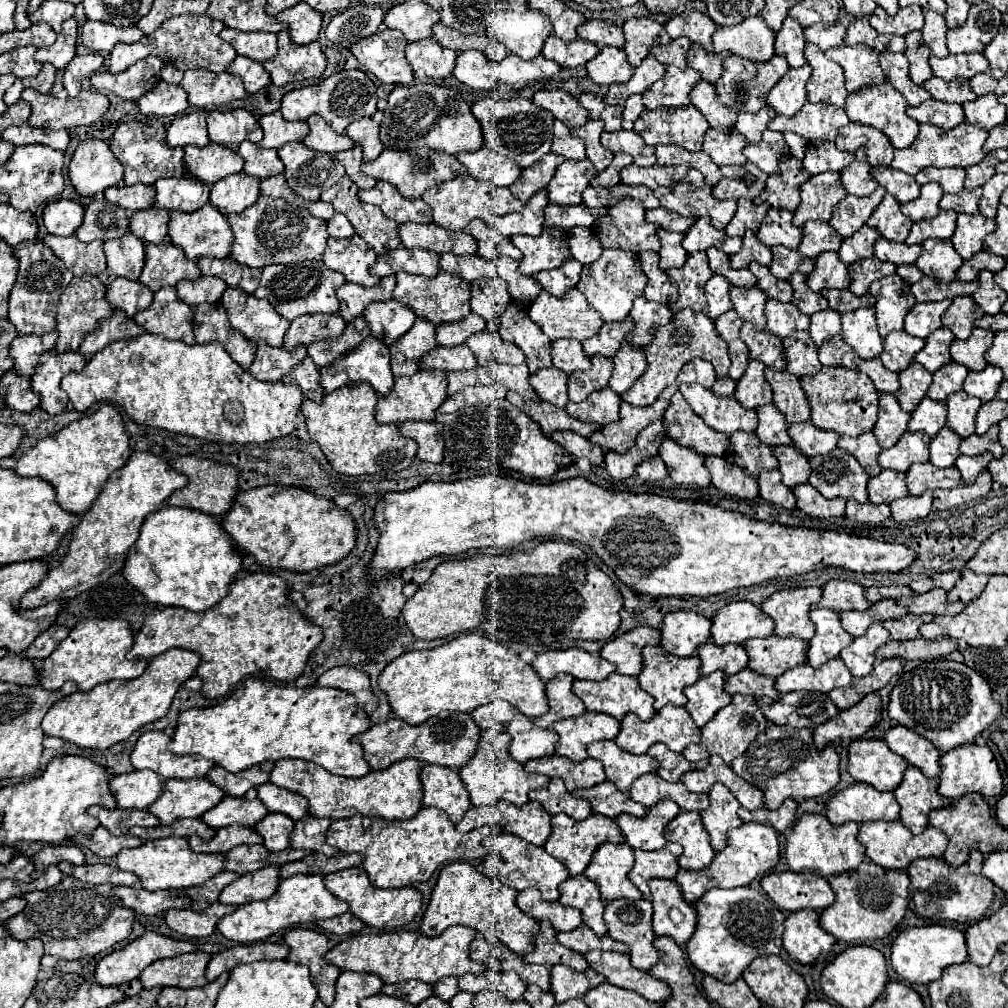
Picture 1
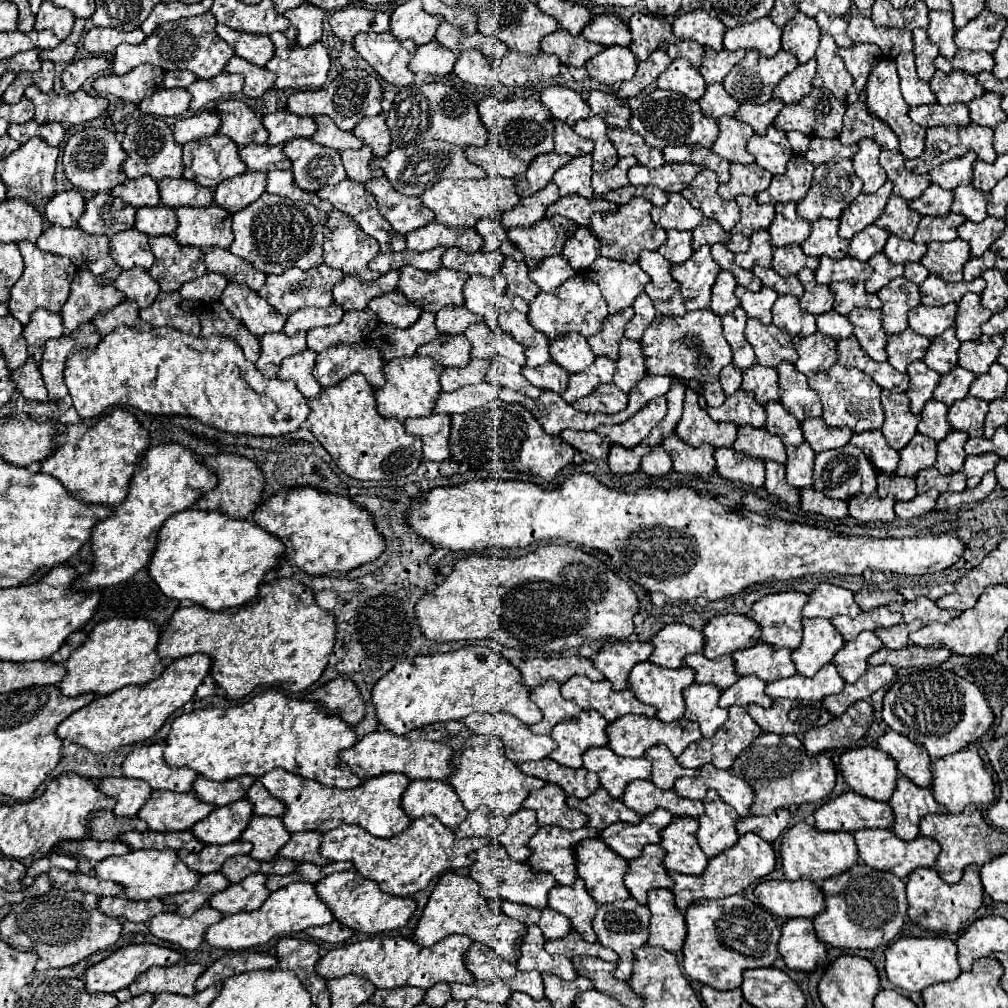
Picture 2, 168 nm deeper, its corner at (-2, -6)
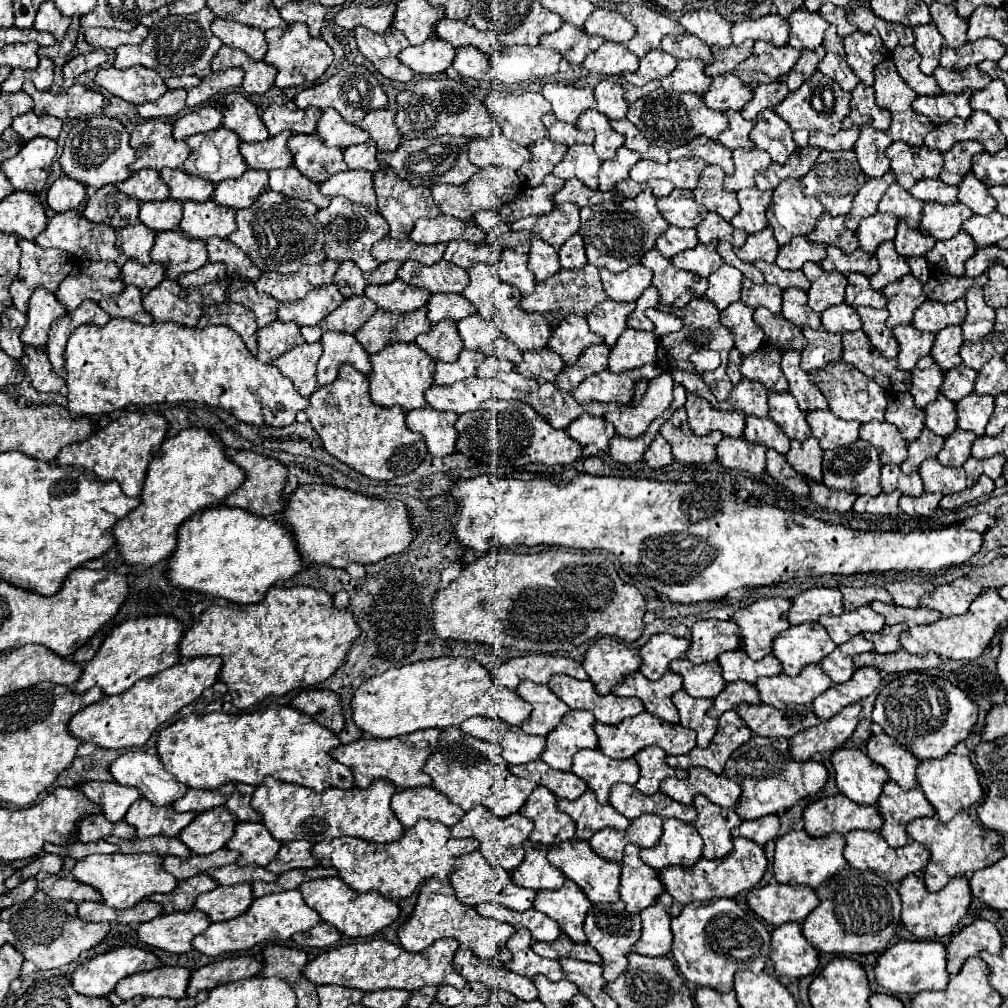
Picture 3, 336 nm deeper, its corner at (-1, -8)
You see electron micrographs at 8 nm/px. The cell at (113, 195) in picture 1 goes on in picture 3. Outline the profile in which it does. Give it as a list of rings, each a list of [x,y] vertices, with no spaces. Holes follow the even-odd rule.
[[[156,170],[134,172],[128,180],[120,182],[116,188],[122,194],[128,194],[140,202],[154,202],[154,200],[166,200],[168,198],[166,184],[162,182],[160,172],[156,172]]]

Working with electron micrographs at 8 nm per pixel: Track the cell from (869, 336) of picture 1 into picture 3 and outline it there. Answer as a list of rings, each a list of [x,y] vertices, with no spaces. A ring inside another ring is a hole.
[[[866,306],[856,308],[858,316],[862,318],[862,330],[868,336],[870,344],[884,356],[884,358],[896,358],[898,354],[898,342],[892,336],[892,332],[886,328],[886,310],[874,310]]]

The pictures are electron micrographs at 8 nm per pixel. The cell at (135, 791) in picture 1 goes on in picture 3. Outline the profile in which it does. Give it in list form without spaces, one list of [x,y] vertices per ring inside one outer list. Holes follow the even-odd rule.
[[[86,782],[82,784],[82,792],[102,806],[102,814],[110,822],[120,822],[126,810],[140,798],[134,786],[122,786],[118,782]]]

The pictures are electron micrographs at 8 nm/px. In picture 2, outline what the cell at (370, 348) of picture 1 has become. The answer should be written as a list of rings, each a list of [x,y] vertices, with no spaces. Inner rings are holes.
[[[363,340],[349,346],[335,344],[331,348],[325,348],[325,352],[319,352],[313,374],[319,380],[321,388],[335,386],[353,372],[363,374],[373,388],[379,388],[385,384],[381,368],[383,368],[383,358],[379,350],[371,342]]]

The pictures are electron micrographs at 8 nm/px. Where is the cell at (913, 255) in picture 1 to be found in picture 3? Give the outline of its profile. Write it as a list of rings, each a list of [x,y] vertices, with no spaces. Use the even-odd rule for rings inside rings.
[[[898,222],[898,232],[896,232],[896,238],[894,238],[894,246],[896,246],[896,252],[902,258],[924,256],[934,246],[934,242],[936,240],[932,240],[930,236],[924,236],[920,232],[920,228],[910,230],[906,226],[906,222]]]

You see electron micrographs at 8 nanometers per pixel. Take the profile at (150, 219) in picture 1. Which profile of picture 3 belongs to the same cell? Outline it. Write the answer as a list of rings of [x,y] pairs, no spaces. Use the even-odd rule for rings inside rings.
[[[174,200],[162,202],[144,202],[140,204],[140,222],[154,232],[178,230],[182,218],[182,204]]]

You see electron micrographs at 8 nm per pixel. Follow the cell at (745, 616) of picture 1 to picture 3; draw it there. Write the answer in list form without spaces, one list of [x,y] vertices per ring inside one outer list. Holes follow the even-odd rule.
[[[700,620],[692,628],[692,646],[686,654],[686,658],[694,664],[704,664],[710,660],[716,660],[722,652],[728,650],[738,650],[740,648],[740,628],[734,620]]]

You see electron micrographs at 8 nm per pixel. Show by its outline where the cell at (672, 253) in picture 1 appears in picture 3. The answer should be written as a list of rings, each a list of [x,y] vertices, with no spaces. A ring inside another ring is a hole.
[[[670,226],[666,230],[666,234],[662,234],[662,238],[658,238],[656,250],[664,258],[670,260],[678,252],[694,248],[696,244],[698,244],[698,238],[696,238],[696,230],[694,228],[676,228],[676,226]]]

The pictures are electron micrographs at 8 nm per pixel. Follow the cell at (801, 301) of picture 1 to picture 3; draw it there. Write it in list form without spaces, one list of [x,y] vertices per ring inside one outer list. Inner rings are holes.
[[[806,262],[802,266],[804,276],[810,280],[810,290],[808,290],[808,306],[814,312],[824,312],[830,306],[838,306],[844,302],[844,288],[846,288],[846,276],[842,274],[826,274],[820,270],[818,264]]]

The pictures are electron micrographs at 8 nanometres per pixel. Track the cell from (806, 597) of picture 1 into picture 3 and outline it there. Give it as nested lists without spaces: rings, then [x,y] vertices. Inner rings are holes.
[[[766,598],[740,608],[734,614],[734,622],[740,626],[742,650],[752,660],[760,660],[772,654],[772,640],[790,628],[788,610],[792,600],[786,598]]]

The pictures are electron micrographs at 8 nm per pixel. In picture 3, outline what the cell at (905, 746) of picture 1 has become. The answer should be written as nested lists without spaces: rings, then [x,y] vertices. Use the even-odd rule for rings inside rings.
[[[888,734],[872,736],[868,740],[868,756],[882,764],[888,770],[890,780],[894,780],[902,790],[914,790],[918,786],[916,768],[920,760]]]

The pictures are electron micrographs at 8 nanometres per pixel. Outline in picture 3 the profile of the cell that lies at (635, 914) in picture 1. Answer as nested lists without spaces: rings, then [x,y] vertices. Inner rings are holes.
[[[614,902],[614,904],[594,904],[588,914],[586,914],[586,922],[584,922],[584,932],[588,936],[588,944],[602,954],[602,968],[604,968],[604,978],[608,982],[614,982],[614,978],[618,978],[618,974],[624,974],[628,970],[628,958],[626,954],[632,952],[632,946],[638,942],[640,938],[640,930],[642,930],[642,920],[638,914],[630,914],[626,910],[626,904]]]

